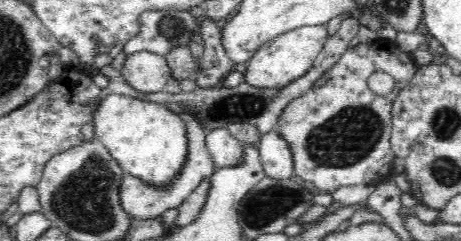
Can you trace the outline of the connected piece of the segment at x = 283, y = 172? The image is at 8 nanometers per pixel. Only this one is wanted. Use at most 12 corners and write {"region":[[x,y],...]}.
{"region":[[275,129],[257,146],[262,173],[289,180],[293,160]]}

